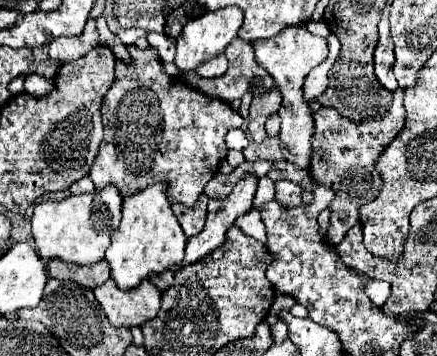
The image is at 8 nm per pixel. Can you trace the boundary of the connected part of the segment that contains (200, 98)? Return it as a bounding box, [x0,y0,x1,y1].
[89,46,243,206]

